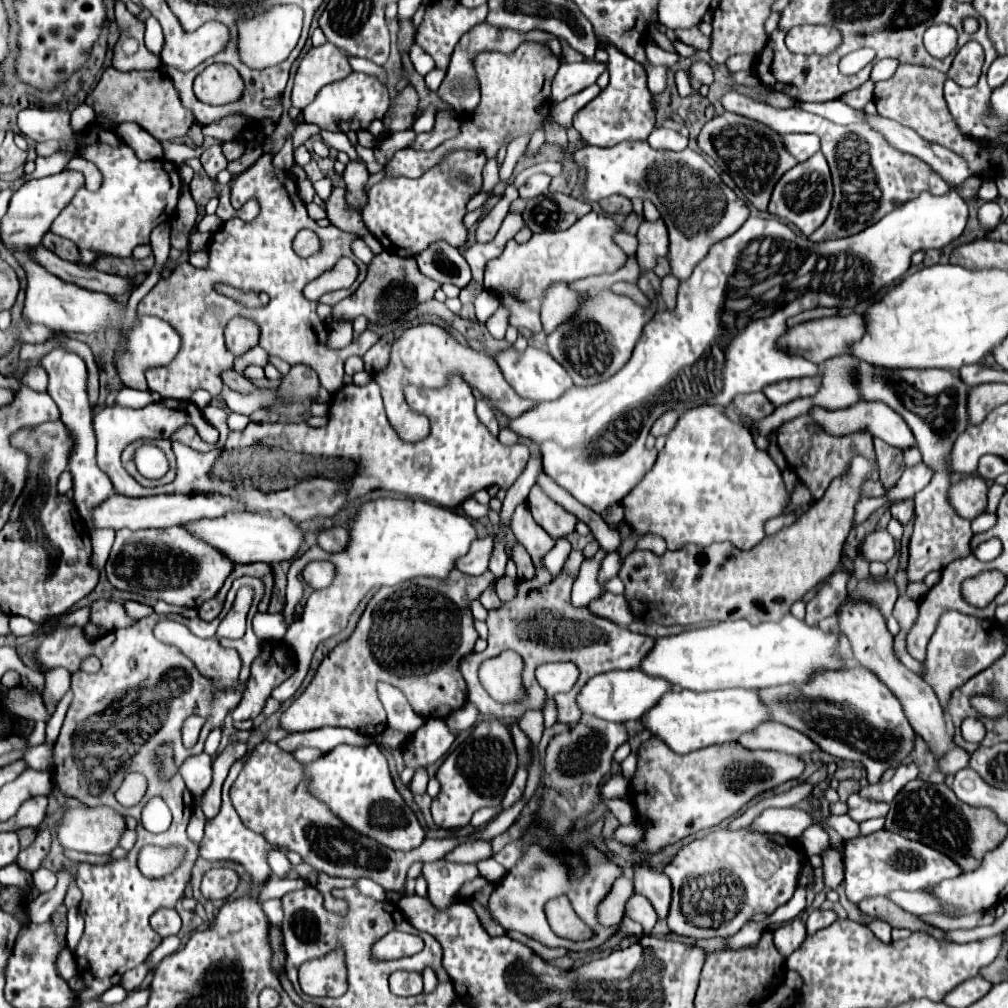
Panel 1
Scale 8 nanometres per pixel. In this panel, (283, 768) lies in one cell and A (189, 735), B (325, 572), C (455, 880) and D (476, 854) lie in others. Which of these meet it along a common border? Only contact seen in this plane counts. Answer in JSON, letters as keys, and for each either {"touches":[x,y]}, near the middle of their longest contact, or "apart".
{"A":"apart","B":"apart","C":{"touches":[433,860]},"D":{"touches":[454,848]}}

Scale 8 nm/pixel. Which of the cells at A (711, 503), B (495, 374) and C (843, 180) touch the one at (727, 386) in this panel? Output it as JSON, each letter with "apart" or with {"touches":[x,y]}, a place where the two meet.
{"A":{"touches":[641,479]},"B":{"touches":[524,411]},"C":{"touches":[879,219]}}

